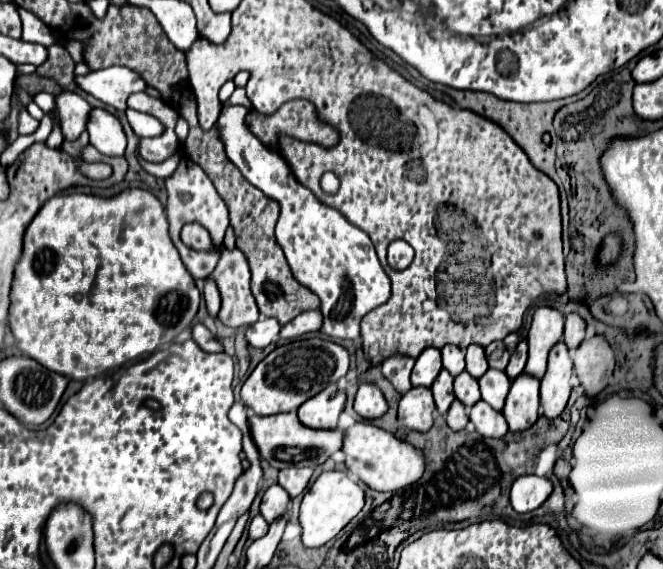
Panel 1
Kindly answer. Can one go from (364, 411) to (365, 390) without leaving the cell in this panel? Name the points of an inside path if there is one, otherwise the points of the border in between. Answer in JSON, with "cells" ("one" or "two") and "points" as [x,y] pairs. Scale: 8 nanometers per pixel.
{"cells":"one","points":[[367,401]]}

